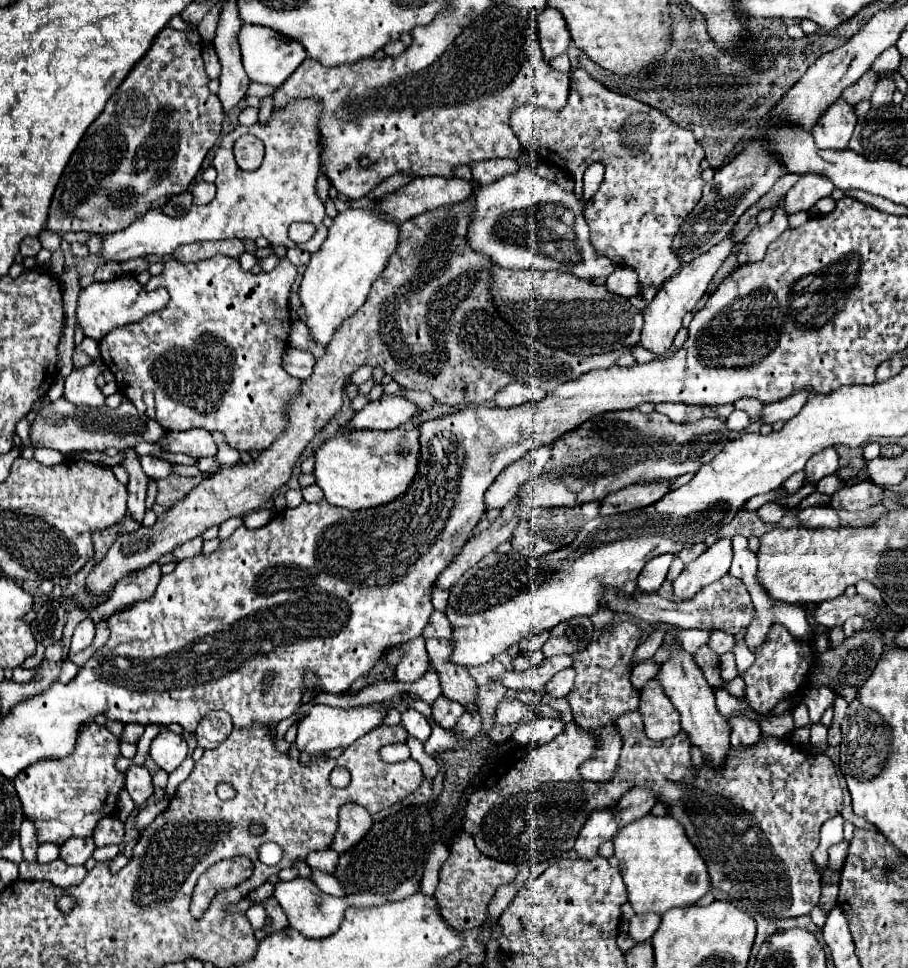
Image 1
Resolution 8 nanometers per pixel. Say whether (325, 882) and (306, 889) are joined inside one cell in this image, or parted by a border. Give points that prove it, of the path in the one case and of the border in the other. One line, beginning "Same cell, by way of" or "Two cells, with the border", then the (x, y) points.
Two cells, with the border (311, 878), (321, 891), (329, 895), (341, 898), (348, 894)

